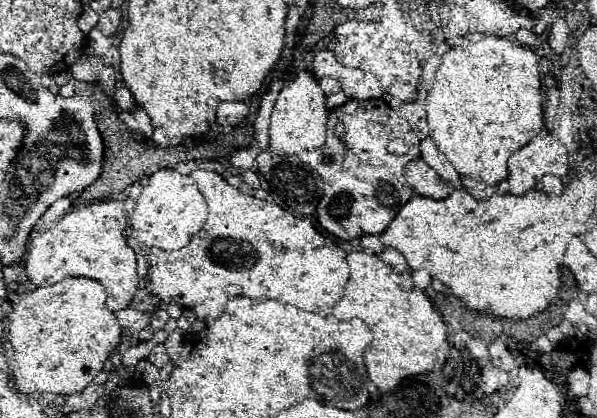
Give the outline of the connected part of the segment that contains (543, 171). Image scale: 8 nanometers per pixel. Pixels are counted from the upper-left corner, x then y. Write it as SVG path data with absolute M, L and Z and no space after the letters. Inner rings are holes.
M542 133L508 159L508 191L522 195L548 173L556 177L566 173L566 149L552 133Z

